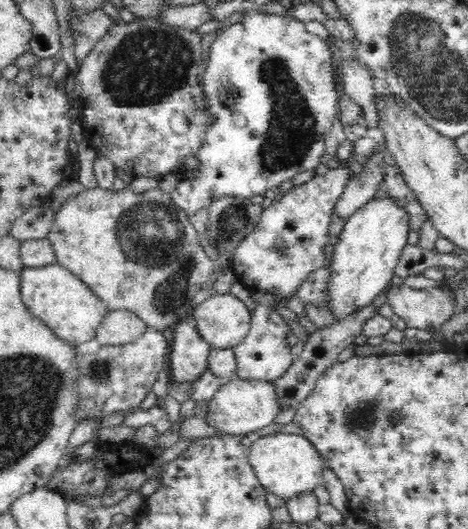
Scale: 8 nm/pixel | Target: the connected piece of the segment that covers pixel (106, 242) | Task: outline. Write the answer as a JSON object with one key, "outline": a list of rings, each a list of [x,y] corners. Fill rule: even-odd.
{"outline":[[[99,187],[87,189],[57,210],[55,225],[47,239],[53,242],[57,263],[81,278],[101,299],[108,312],[131,311],[149,329],[163,332],[168,337],[173,337],[174,327],[192,315],[193,297],[203,289],[207,279],[215,273],[213,269],[215,261],[205,254],[203,246],[199,244],[197,231],[189,221],[189,216],[178,205],[173,204],[169,193],[158,187],[144,193],[135,193],[129,187],[121,190]],[[143,203],[145,205],[157,203],[163,207],[171,207],[175,217],[183,225],[185,231],[183,249],[177,255],[175,263],[169,263],[165,267],[155,267],[155,265],[145,267],[129,261],[129,257],[121,249],[117,223],[125,211]]]}

